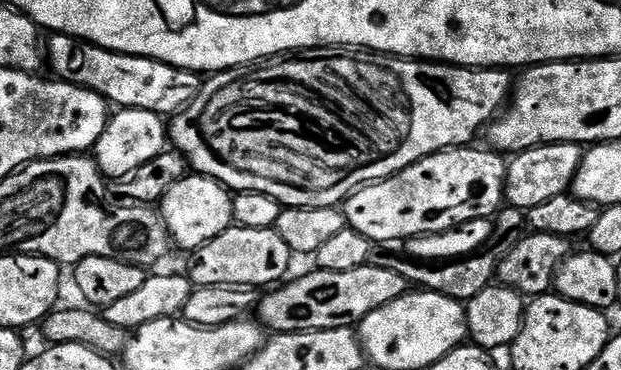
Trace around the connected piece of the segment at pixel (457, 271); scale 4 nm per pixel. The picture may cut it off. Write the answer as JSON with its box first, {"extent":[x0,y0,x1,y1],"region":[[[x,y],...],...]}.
{"extent":[397,207,525,303],"region":[[[504,207],[494,218],[495,230],[491,233],[487,245],[483,245],[472,257],[463,257],[460,261],[410,261],[403,257],[397,262],[399,273],[412,286],[422,287],[432,293],[452,297],[454,301],[466,303],[473,299],[486,285],[492,284],[499,270],[501,259],[513,251],[515,244],[525,235],[525,213],[521,209]]]}

